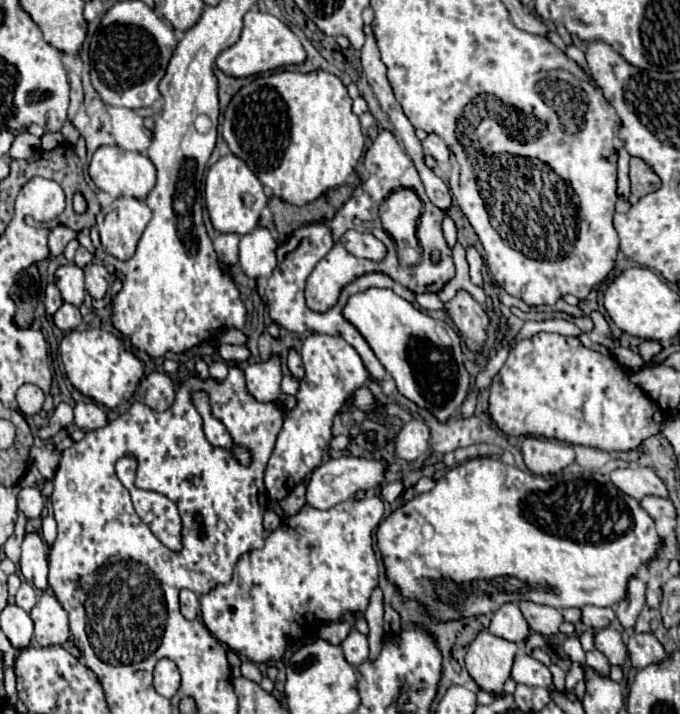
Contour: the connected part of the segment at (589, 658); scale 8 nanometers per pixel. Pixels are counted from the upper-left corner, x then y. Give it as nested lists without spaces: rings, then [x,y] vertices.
[[[592,649],[592,651],[586,653],[586,665],[590,669],[594,669],[596,673],[604,675],[604,677],[610,675],[610,663],[608,663],[608,659],[600,651],[596,651],[596,649]]]

